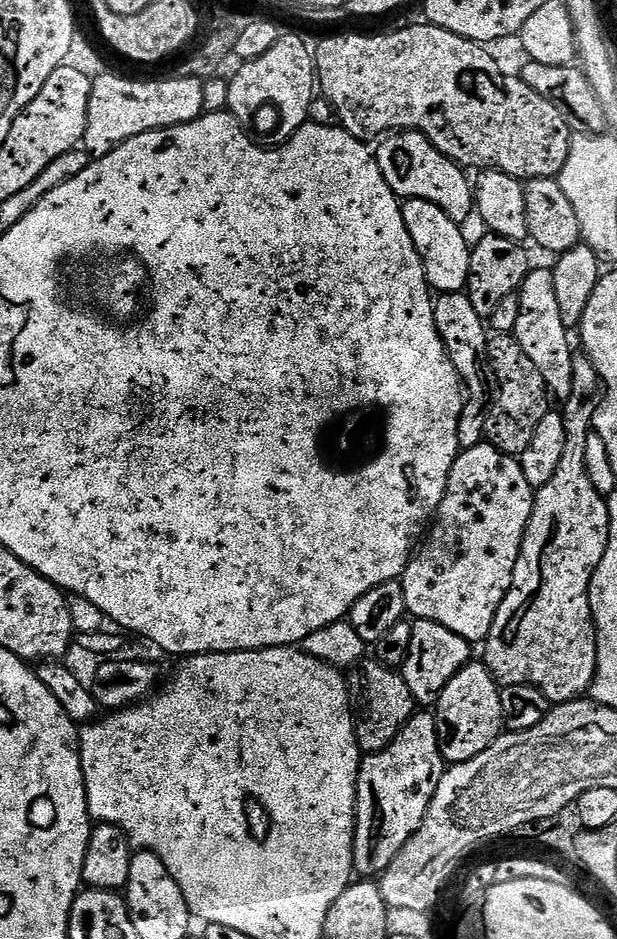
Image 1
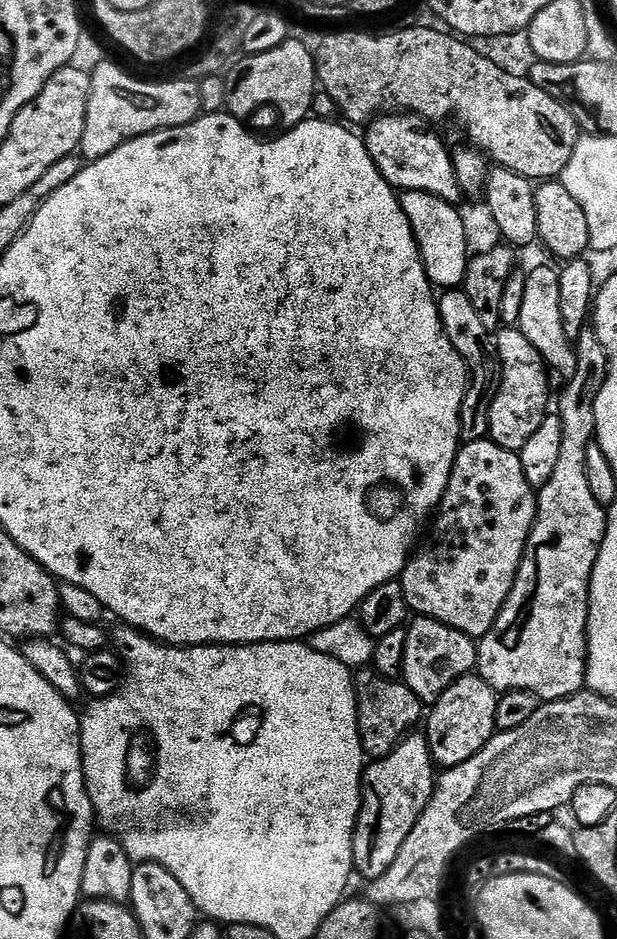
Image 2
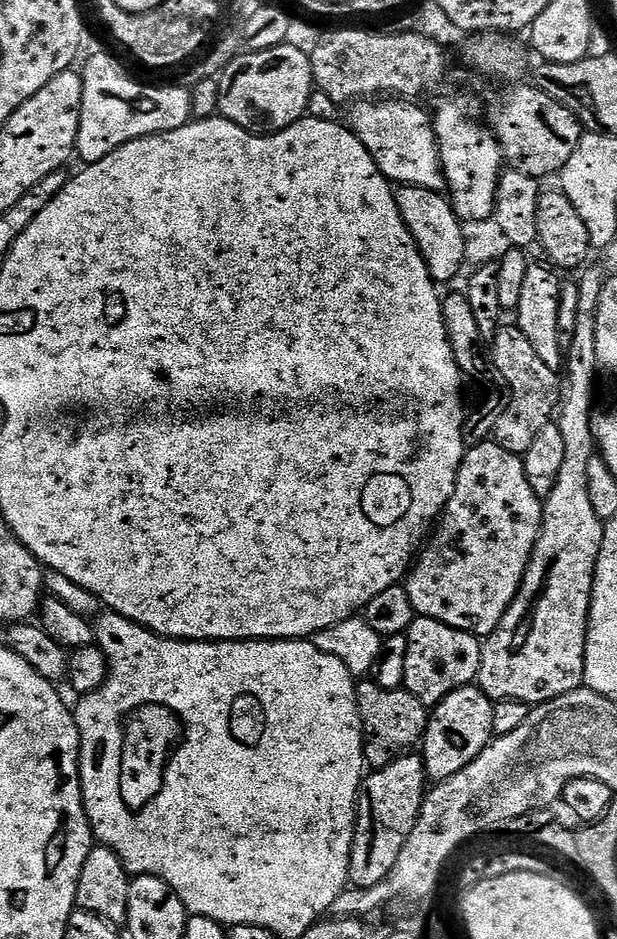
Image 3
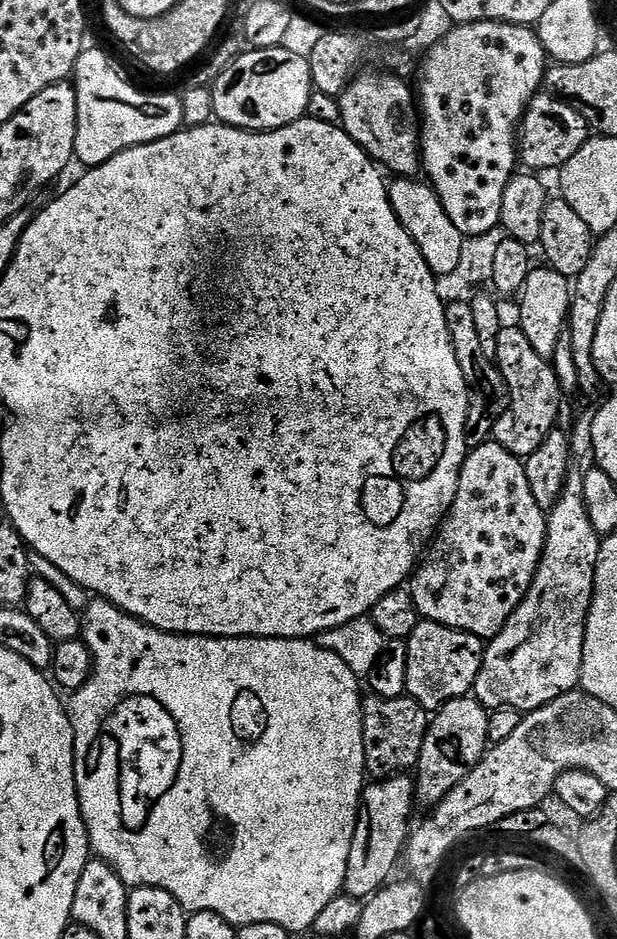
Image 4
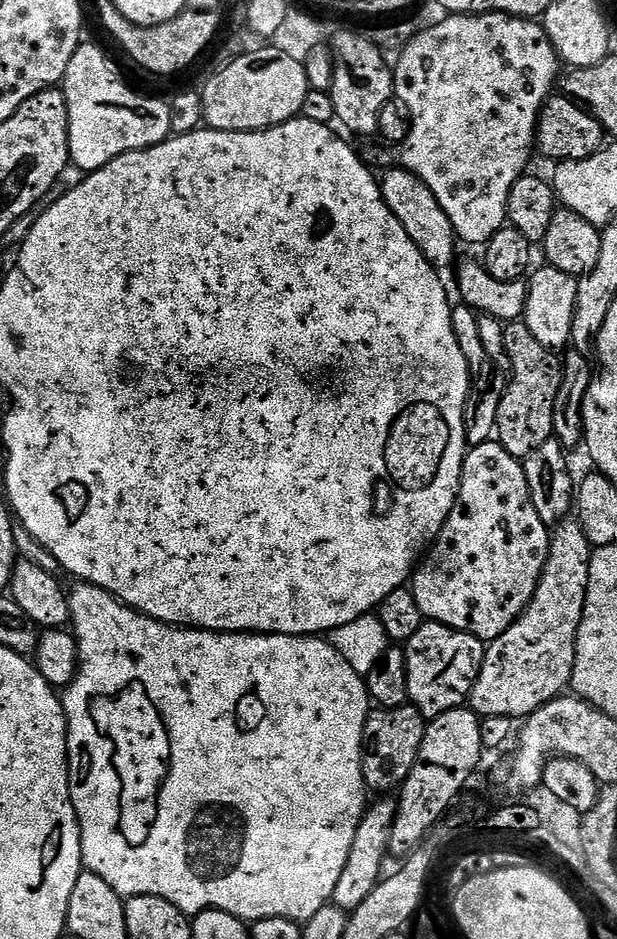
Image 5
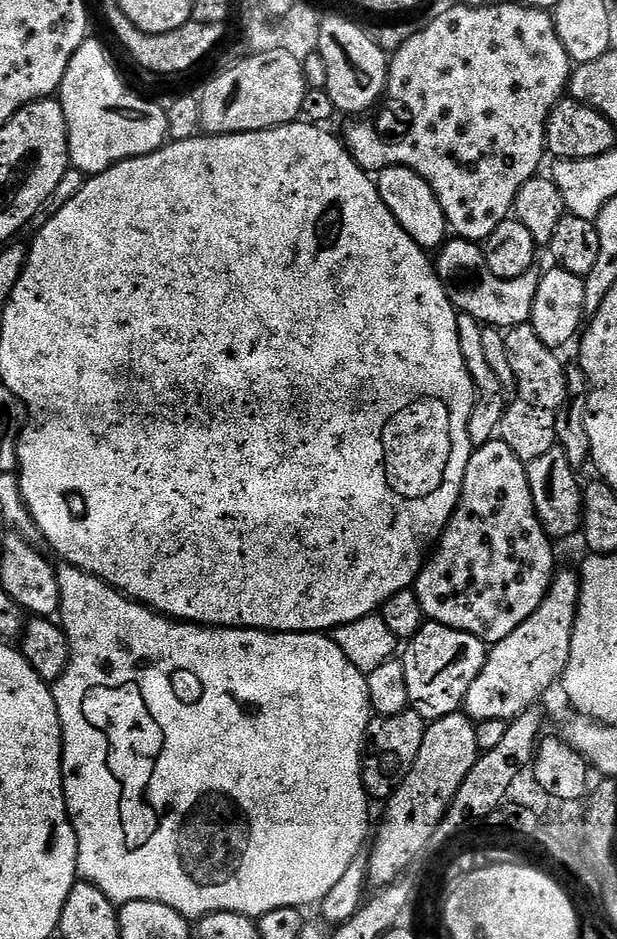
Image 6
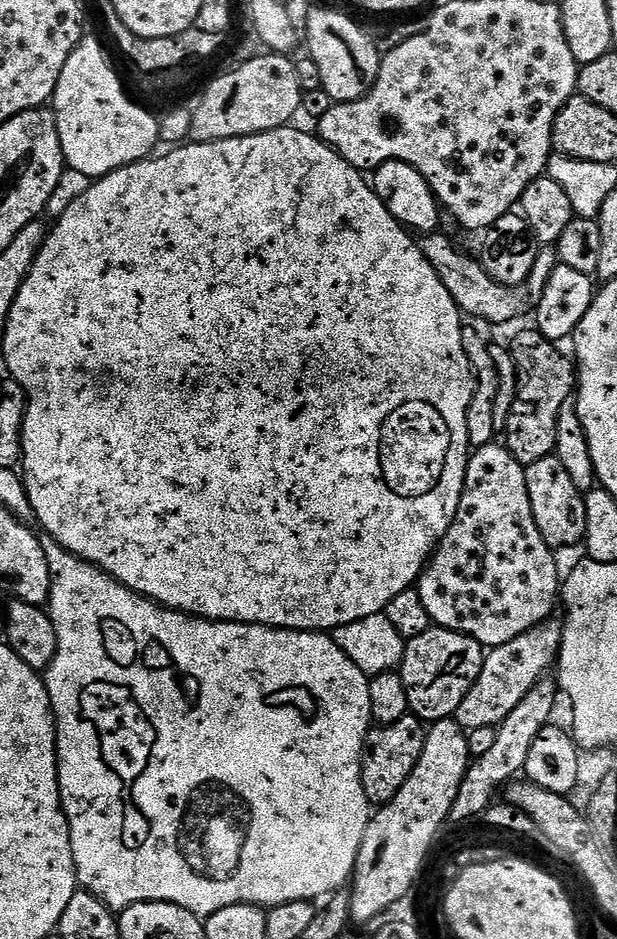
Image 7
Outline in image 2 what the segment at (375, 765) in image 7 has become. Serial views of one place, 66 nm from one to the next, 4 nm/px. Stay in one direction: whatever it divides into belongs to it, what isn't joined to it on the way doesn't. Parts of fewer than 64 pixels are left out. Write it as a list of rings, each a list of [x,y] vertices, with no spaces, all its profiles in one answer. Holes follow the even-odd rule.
[[[369,666],[355,673],[356,709],[358,710],[358,730],[365,757],[369,761],[381,760],[389,756],[413,731],[416,723],[421,723],[425,715],[425,705],[399,679],[387,680]]]

